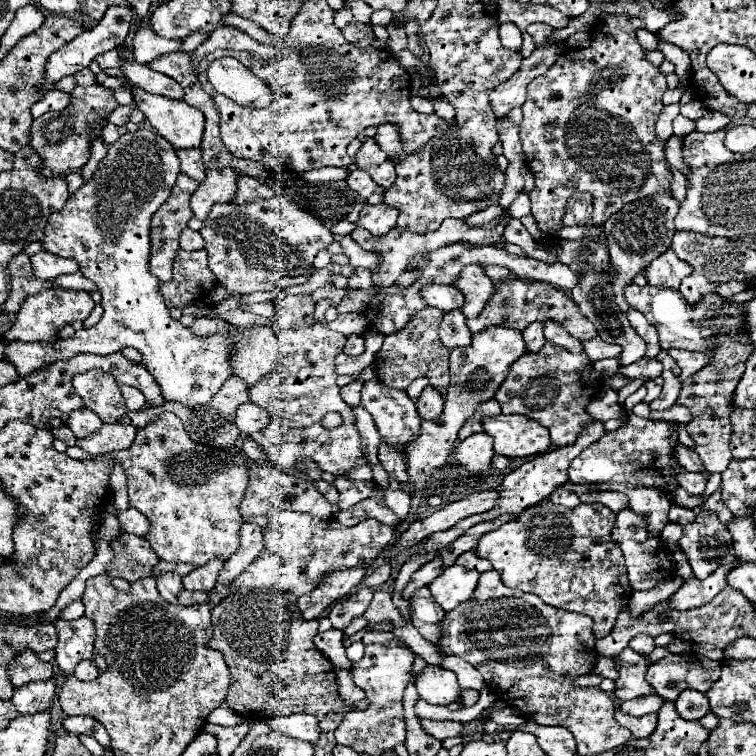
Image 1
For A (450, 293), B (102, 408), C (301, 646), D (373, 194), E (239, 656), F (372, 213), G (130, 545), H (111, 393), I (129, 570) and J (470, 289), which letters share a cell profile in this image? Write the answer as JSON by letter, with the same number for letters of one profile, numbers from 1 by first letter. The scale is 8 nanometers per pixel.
{"A":1,"B":2,"C":3,"D":4,"E":3,"F":5,"G":6,"H":2,"I":6,"J":7}

